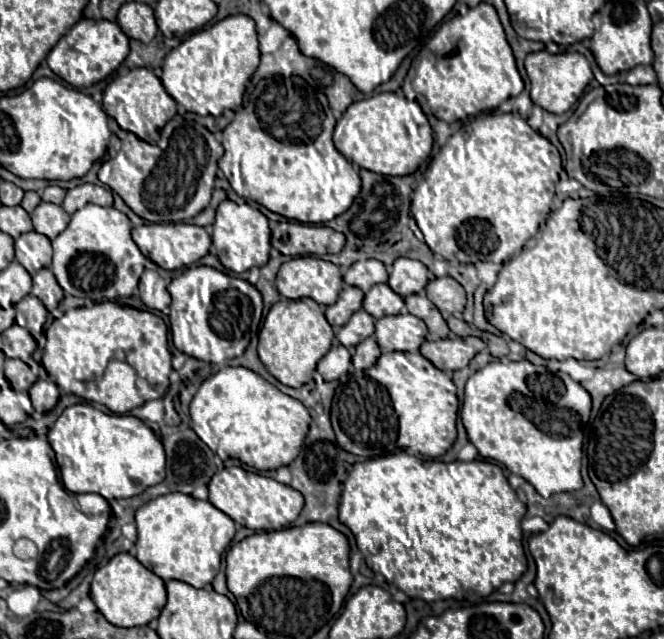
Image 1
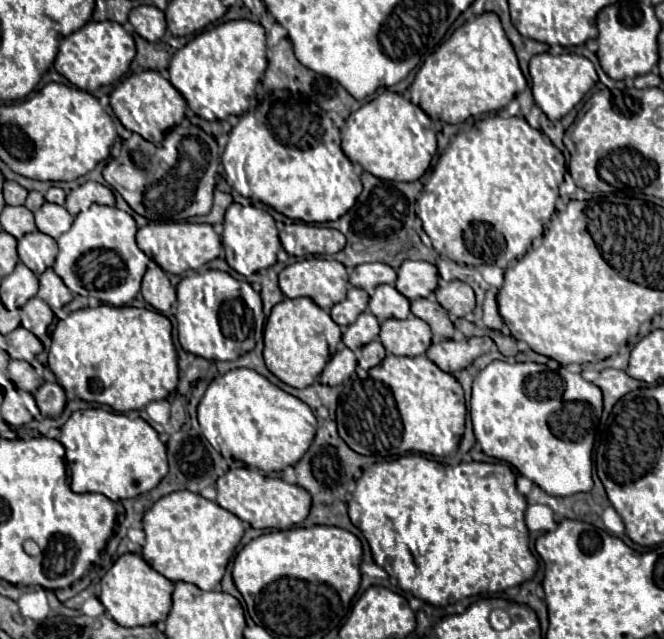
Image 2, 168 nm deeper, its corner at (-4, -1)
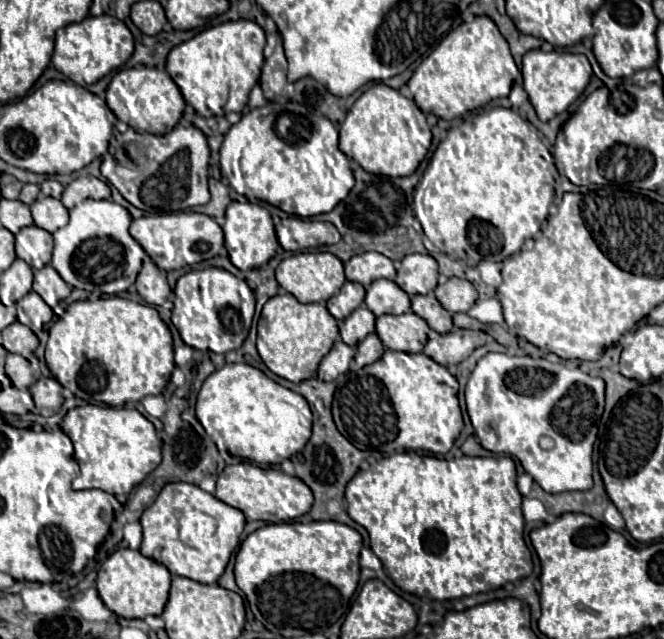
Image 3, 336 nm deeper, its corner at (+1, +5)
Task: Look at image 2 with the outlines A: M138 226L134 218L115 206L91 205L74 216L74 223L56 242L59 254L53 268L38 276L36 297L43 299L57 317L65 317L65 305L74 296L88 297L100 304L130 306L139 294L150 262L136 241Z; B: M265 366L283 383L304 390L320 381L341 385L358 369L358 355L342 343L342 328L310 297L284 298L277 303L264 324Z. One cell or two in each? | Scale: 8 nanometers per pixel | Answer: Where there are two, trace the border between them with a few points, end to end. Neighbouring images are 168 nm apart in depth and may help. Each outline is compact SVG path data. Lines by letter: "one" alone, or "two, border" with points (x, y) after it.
A: two, border (53, 268), (64, 285), (74, 295)
B: two, border (341, 342), (336, 346), (333, 354), (324, 365), (320, 372), (319, 380)

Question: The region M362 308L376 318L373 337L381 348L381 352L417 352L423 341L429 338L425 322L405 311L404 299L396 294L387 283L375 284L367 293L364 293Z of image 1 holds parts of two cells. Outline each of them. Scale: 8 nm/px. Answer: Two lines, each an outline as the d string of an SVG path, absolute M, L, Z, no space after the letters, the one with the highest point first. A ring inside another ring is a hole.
M387 283L375 284L367 293L364 293L362 308L376 319L400 314L406 309L404 299Z
M407 311L376 319L374 328L381 352L417 352L429 338L425 322Z

